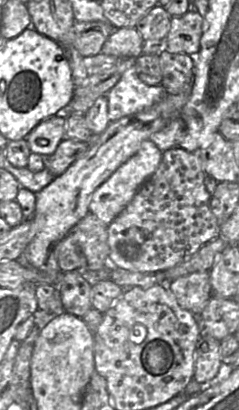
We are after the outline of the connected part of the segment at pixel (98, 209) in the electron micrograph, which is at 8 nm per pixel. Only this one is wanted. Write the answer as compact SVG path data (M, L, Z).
M151 140L141 143L138 151L124 162L94 192L89 203L89 213L94 214L103 223L109 225L130 203L139 188L158 168L163 152Z

